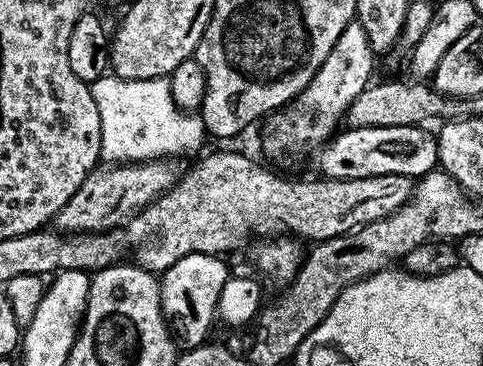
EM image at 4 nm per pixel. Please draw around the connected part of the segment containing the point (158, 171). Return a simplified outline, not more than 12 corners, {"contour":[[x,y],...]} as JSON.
{"contour":[[171,160],[101,164],[70,195],[61,234],[105,233],[178,180]]}

